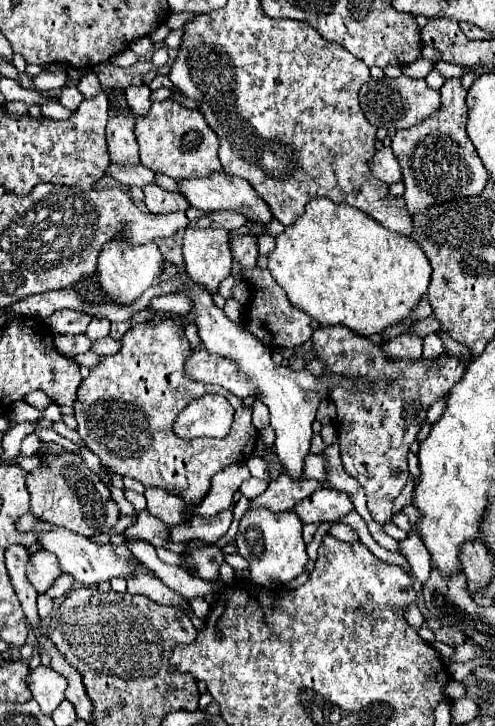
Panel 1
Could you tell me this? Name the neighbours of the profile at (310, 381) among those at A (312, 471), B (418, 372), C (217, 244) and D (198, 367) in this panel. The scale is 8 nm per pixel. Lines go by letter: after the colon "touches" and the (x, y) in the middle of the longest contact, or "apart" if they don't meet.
A: touches (302, 465)
B: touches (352, 376)
C: touches (204, 285)
D: touches (235, 366)

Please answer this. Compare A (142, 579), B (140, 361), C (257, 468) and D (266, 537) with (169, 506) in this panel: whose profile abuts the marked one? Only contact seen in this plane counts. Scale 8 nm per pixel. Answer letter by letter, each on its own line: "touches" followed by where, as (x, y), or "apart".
A: apart
B: touches (174, 494)
C: apart
D: apart

